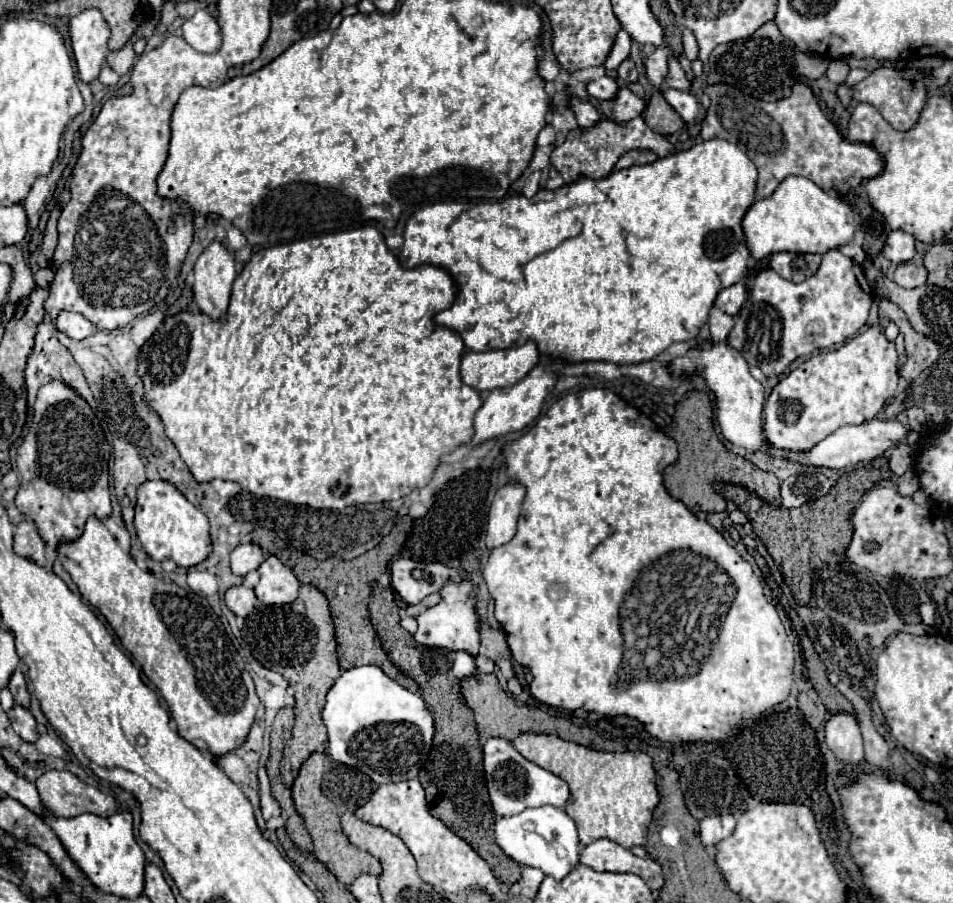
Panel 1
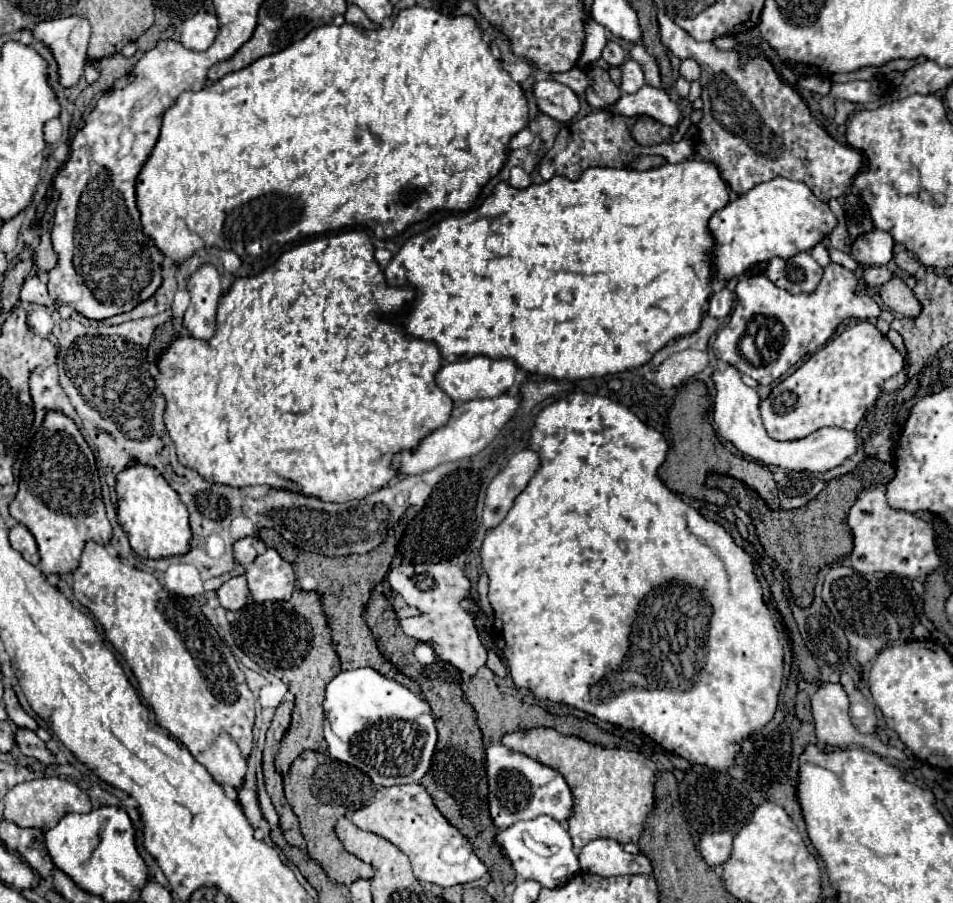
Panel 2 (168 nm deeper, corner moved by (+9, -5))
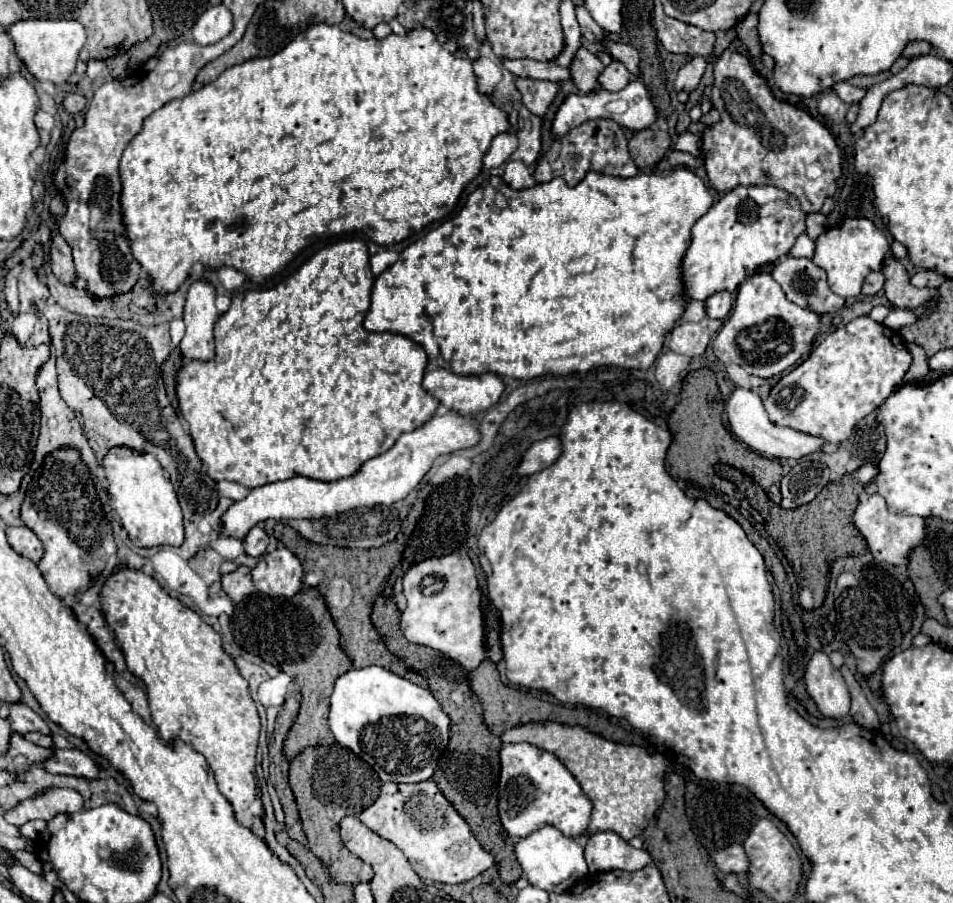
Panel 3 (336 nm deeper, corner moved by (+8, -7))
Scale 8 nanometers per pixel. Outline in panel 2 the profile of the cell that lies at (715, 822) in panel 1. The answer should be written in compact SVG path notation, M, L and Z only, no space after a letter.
M716 832L704 834L700 840L700 852L708 866L722 866L732 852L732 834L730 832Z

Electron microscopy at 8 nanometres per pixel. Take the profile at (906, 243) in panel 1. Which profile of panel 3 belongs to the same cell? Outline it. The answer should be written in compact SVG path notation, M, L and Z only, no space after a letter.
M851 218L851 220L845 220L843 226L827 230L817 238L815 246L817 248L815 248L813 262L827 272L829 288L843 298L853 298L861 292L861 284L865 276L873 270L883 268L885 254L891 248L885 234L877 230L871 220L865 220L865 218Z

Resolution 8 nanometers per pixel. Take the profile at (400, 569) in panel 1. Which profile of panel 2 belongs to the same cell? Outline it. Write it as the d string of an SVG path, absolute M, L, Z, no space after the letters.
M436 562L436 564L402 564L398 568L392 568L388 574L390 586L404 598L408 606L414 606L422 612L422 632L410 632L410 634L422 634L422 636L410 636L420 642L434 642L434 652L454 664L460 672L466 672L470 676L476 674L480 666L486 664L488 650L482 646L480 636L476 632L472 616L460 606L460 602L470 592L470 580L464 574L464 570L450 562Z

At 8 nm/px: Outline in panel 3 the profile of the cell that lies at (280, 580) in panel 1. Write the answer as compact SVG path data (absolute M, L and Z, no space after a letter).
M279 546L277 550L259 558L257 566L251 570L253 584L259 592L267 596L293 598L301 588L303 568L295 554Z

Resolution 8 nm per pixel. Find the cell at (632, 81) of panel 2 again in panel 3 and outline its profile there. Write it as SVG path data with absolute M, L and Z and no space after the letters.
M613 60L613 62L603 70L603 74L599 76L599 82L601 82L601 88L605 88L605 90L609 90L609 92L619 92L619 90L623 90L623 88L631 82L631 78L633 78L633 76L631 76L629 70L625 68L625 64Z

